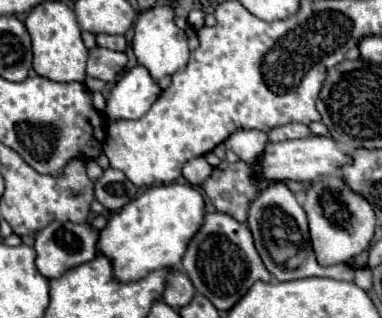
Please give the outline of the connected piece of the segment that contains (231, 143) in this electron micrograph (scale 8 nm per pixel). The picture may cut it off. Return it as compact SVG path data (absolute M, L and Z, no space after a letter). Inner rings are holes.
M239 129L225 141L225 147L231 149L241 161L247 161L249 165L255 165L257 157L261 155L263 147L267 145L267 141L269 141L267 133L263 133L263 131Z

